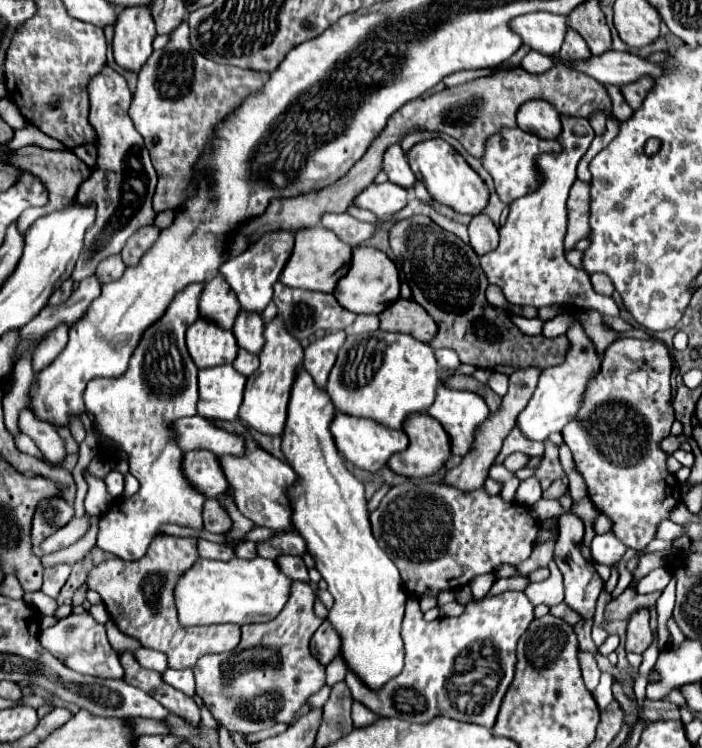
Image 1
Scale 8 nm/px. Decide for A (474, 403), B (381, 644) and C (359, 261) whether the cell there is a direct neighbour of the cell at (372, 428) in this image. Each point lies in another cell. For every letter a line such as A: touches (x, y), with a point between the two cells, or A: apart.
A: apart
B: touches (334, 440)
C: apart

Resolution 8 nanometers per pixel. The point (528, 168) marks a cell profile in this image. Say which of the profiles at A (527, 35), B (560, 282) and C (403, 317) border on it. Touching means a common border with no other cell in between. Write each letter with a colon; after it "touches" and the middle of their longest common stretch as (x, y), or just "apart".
A: apart
B: touches (537, 169)
C: apart

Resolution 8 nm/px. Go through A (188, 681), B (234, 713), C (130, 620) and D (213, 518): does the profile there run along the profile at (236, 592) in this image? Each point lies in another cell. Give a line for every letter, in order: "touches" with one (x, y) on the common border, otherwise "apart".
A: apart
B: touches (278, 613)
C: touches (177, 610)
D: apart

